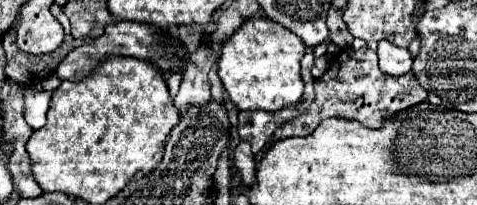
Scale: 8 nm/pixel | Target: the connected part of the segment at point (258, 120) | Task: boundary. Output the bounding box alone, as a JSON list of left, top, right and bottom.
[238,48,314,154]

